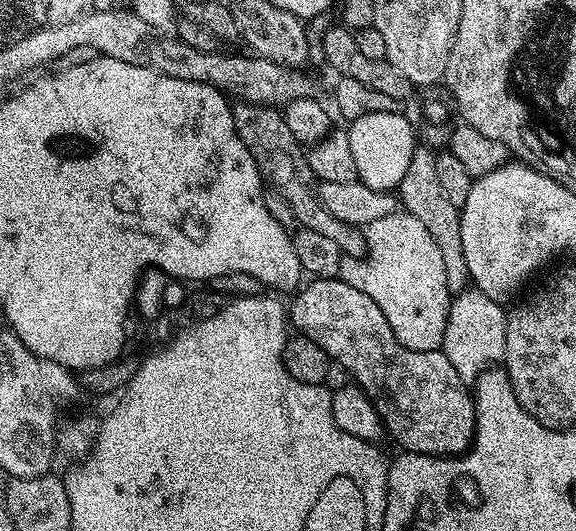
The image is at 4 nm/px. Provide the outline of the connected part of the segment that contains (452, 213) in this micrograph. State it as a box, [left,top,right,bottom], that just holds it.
[397,145,469,293]

